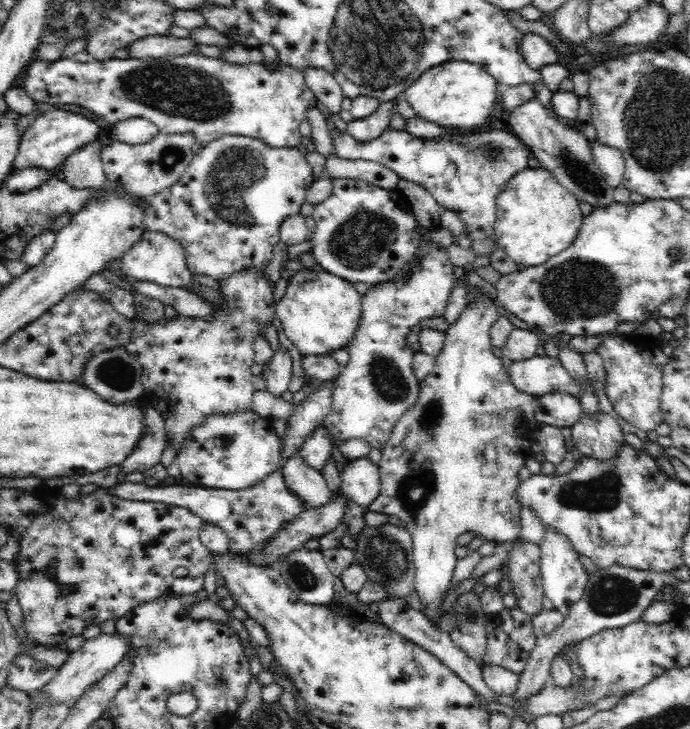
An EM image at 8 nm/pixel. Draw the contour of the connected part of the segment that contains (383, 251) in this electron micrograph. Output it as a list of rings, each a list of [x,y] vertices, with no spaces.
[[[359,179],[333,180],[331,196],[314,204],[310,223],[316,262],[351,283],[376,285],[401,276],[416,257],[421,228],[414,214],[401,207],[396,193]]]

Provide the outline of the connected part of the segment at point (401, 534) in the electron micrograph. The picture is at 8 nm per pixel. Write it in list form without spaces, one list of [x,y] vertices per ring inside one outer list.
[[[382,523],[379,527],[364,525],[355,535],[349,535],[354,540],[353,562],[364,569],[368,582],[378,586],[381,584],[386,599],[407,601],[408,596],[416,595],[416,567],[409,531],[390,523]]]

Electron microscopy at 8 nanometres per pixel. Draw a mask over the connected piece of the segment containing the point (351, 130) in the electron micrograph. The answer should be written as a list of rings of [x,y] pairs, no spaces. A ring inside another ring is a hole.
[[[380,103],[380,106],[363,119],[351,120],[347,122],[347,133],[356,142],[368,142],[374,140],[384,132],[388,126],[388,117],[392,112],[392,103]]]

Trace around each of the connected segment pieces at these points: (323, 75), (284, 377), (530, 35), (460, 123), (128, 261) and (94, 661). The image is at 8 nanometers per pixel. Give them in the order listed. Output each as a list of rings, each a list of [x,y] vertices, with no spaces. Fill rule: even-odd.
[[[307,66],[303,73],[306,85],[312,89],[318,102],[324,102],[334,114],[338,114],[344,96],[336,77],[323,68],[312,66]]]
[[[279,349],[274,352],[272,358],[267,362],[268,370],[265,370],[265,391],[274,398],[280,398],[286,390],[291,378],[292,357],[286,349]]]
[[[521,32],[519,49],[527,65],[539,71],[548,64],[558,63],[558,52],[550,42],[540,34],[534,32]]]
[[[452,60],[425,70],[403,90],[402,97],[418,118],[447,128],[477,128],[492,114],[498,94],[495,80],[477,64]]]
[[[146,231],[120,260],[120,267],[122,267],[122,273],[134,279],[152,281],[154,284],[167,287],[185,288],[185,285],[191,282],[191,272],[186,259],[185,249],[178,240],[167,236],[164,232]]]
[[[100,631],[97,636],[86,639],[78,650],[70,652],[68,660],[59,668],[57,678],[40,691],[30,695],[33,700],[32,710],[46,700],[58,700],[69,705],[73,704],[84,694],[84,690],[90,684],[98,682],[106,672],[110,672],[116,664],[119,664],[124,656],[128,655],[130,648],[130,637],[122,635],[118,631],[113,633]]]

